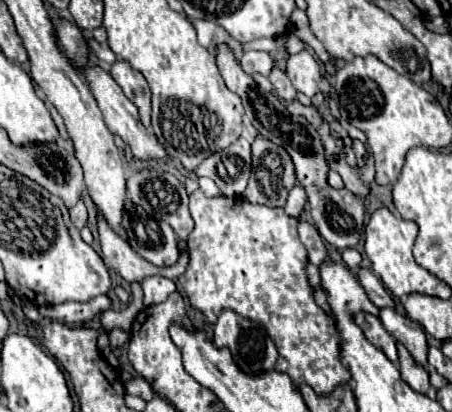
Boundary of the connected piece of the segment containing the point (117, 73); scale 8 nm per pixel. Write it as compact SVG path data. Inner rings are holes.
M115 60L109 68L113 80L117 80L117 84L121 86L123 94L139 108L139 120L145 128L149 128L149 120L151 120L151 92L149 92L149 84L143 78L141 72L133 70L127 60Z

